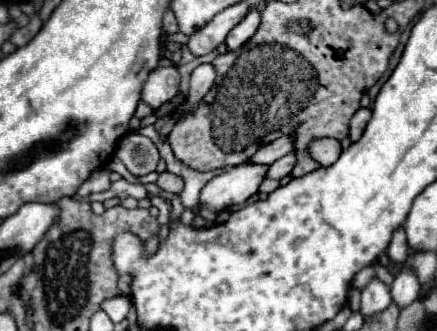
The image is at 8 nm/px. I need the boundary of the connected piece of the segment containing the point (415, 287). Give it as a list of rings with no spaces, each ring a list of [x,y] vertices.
[[[403,267],[397,275],[395,275],[395,281],[391,285],[391,295],[393,295],[393,301],[399,305],[399,307],[407,307],[409,303],[413,303],[419,295],[419,279],[415,275],[413,269],[409,267]]]

